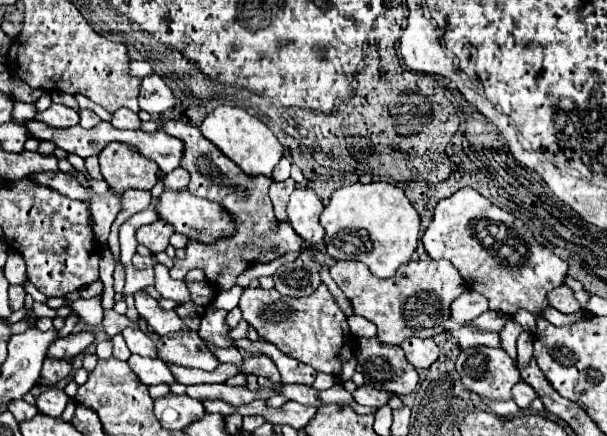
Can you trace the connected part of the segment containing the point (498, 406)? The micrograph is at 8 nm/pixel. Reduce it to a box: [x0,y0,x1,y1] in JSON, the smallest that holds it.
[481,398,523,418]

